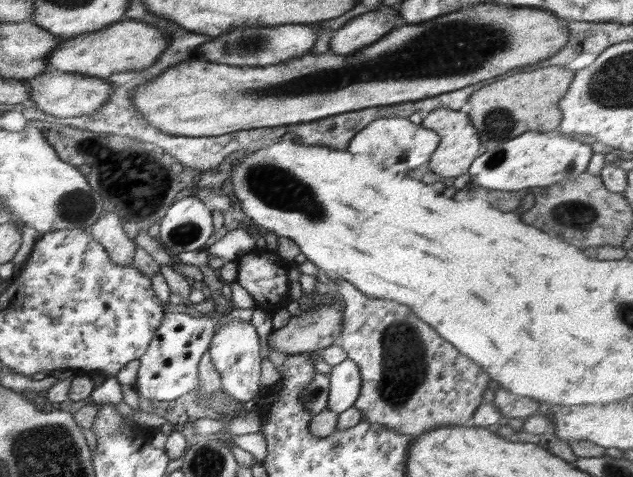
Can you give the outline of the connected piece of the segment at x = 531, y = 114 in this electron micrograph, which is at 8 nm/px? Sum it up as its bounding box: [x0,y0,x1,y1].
[468,65,576,147]

